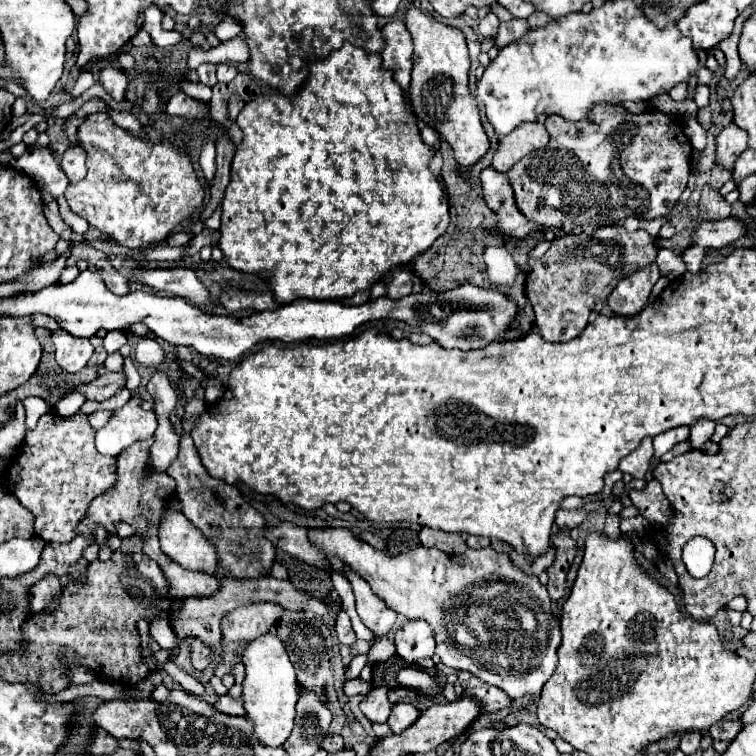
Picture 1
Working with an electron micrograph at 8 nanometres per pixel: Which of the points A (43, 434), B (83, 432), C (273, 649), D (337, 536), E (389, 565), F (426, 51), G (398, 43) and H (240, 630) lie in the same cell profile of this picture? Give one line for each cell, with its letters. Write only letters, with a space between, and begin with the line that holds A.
A B
C
D E
F
G
H

